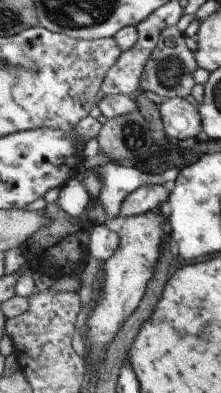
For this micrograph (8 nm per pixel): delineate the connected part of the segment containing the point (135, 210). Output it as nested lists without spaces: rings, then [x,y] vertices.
[[[170,184],[143,186],[123,200],[119,217],[138,216],[150,211],[158,211],[161,204],[169,201],[169,196],[171,196]]]

